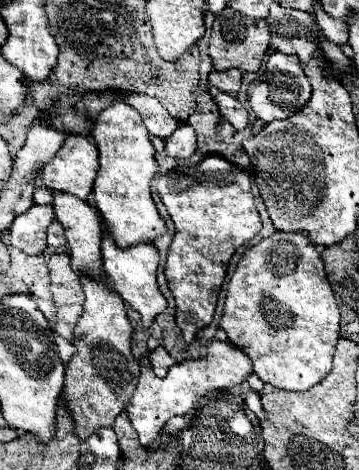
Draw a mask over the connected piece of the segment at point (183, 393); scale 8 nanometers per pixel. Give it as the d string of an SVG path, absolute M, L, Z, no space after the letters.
M220 340L210 342L206 358L174 364L164 378L158 378L150 368L150 360L142 358L140 380L138 380L136 392L130 400L130 406L126 408L126 412L130 414L132 426L138 432L140 444L150 446L156 440L156 436L160 434L162 426L172 416L190 412L196 406L196 402L212 390L226 390L226 388L242 384L250 372L252 372L252 360L248 356L244 356L244 352L240 348L236 348L234 344L220 342Z

